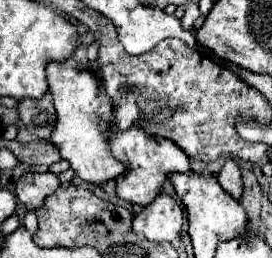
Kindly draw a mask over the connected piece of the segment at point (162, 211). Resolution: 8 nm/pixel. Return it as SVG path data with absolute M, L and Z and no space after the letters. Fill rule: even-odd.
M158 194L152 204L144 206L142 212L134 216L132 228L134 232L144 234L148 240L172 242L174 238L178 238L182 222L184 214L180 204L168 194Z

